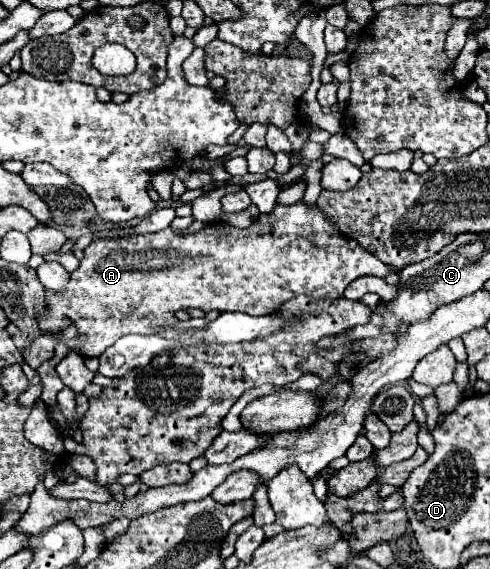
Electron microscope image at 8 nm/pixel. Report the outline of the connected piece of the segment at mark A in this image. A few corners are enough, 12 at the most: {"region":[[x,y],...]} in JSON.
{"region":[[319,208],[93,238],[41,332],[265,316],[393,270]]}

